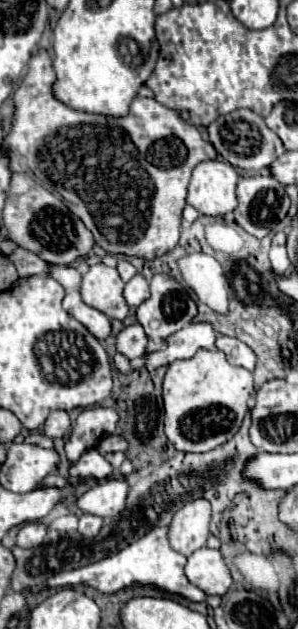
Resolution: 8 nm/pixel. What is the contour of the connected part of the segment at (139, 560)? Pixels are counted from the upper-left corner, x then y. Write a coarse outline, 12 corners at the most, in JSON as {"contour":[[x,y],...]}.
{"contour":[[153,527],[93,565],[21,591],[81,583],[101,593],[151,585],[193,603],[207,599],[183,573],[185,555]]}

